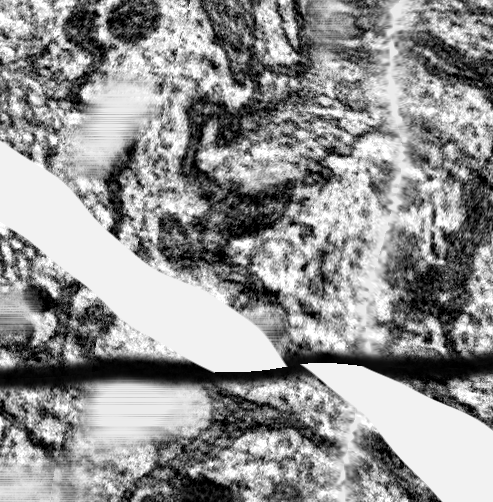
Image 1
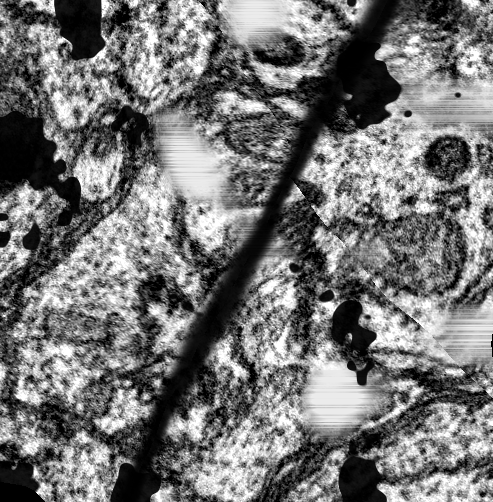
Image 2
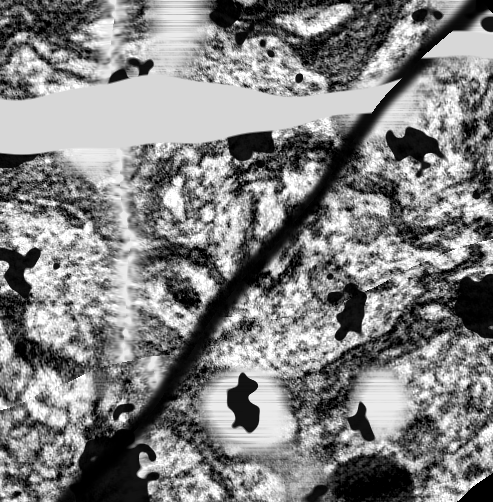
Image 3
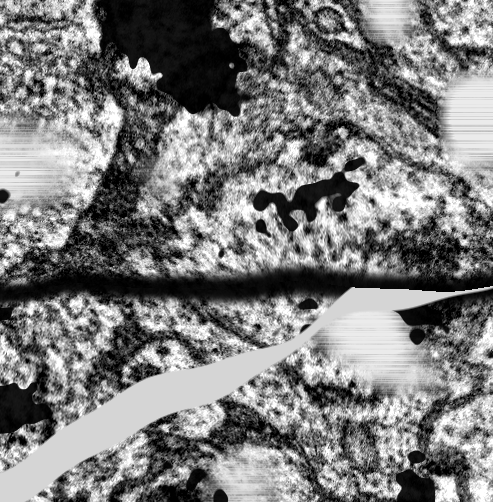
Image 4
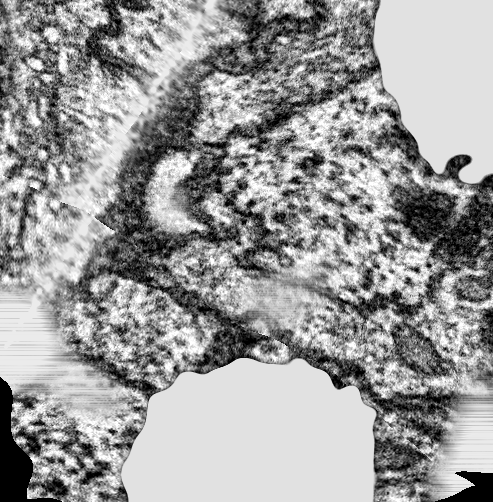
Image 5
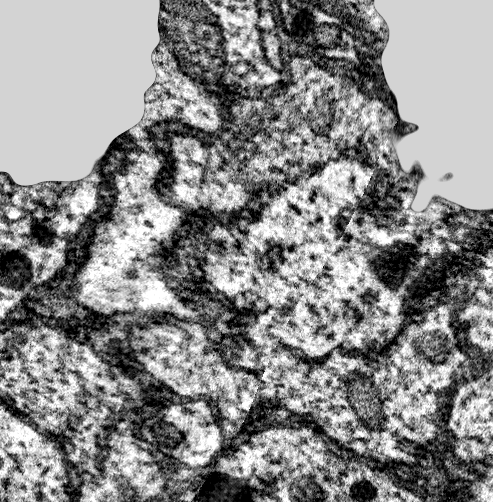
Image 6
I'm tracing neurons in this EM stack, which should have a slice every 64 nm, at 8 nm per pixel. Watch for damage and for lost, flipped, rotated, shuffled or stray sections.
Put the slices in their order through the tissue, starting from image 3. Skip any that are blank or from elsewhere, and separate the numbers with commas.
3, 2, 1, 6, 5, 4

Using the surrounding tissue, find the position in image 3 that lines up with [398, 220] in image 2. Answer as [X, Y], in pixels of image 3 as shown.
[47, 200]

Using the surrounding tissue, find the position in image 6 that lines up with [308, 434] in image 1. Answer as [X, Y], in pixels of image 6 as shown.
[322, 432]

